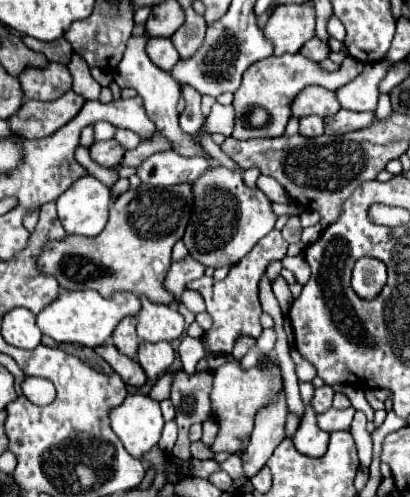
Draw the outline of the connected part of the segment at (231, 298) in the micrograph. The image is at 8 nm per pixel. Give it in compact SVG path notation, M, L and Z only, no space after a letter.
M274 228L238 264L230 268L224 282L216 282L204 276L188 284L188 288L198 290L204 296L206 310L214 320L212 328L208 330L208 344L214 354L230 354L240 336L258 338L262 334L262 326L260 326L262 306L258 302L258 280L266 272L266 266L272 260L282 260L286 256L286 250L288 250L288 242L282 238L280 230Z

